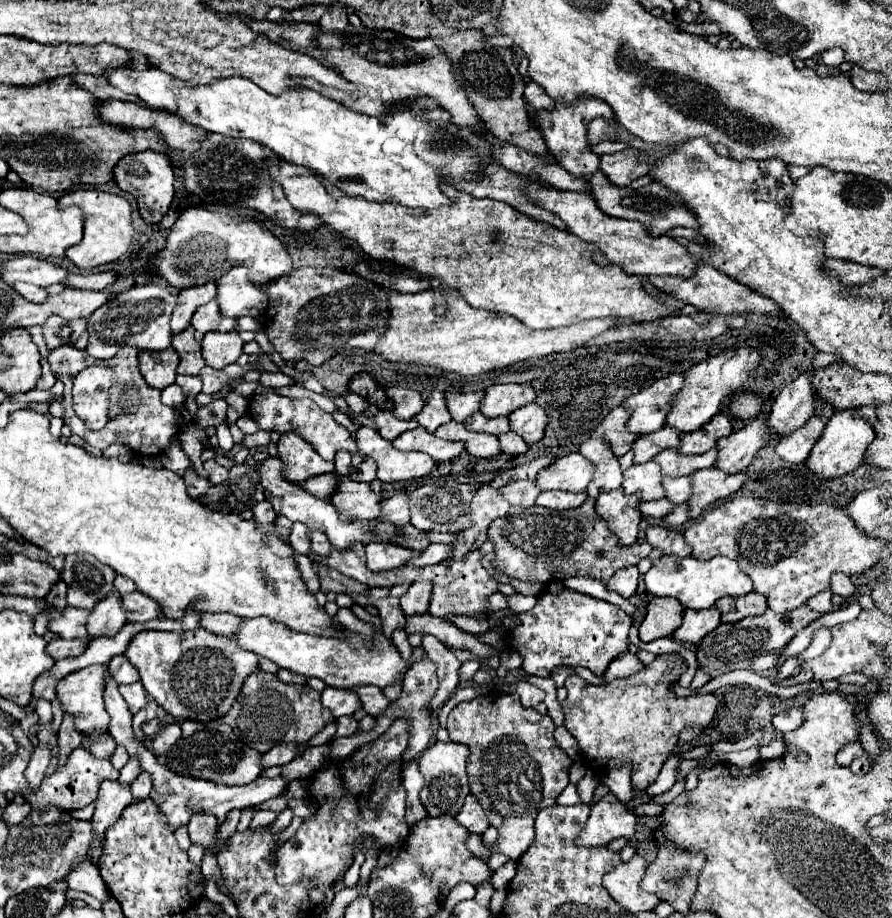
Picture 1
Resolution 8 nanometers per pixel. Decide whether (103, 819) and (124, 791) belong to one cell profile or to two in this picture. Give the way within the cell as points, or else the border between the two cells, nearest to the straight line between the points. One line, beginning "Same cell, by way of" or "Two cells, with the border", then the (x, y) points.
Same cell, by way of (112, 805)

